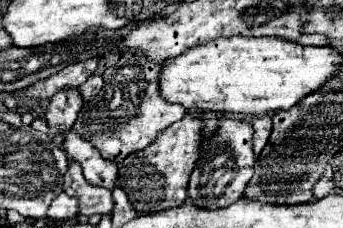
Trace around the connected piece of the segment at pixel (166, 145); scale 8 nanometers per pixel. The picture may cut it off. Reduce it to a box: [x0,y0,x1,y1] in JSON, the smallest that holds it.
[118,113,204,211]

